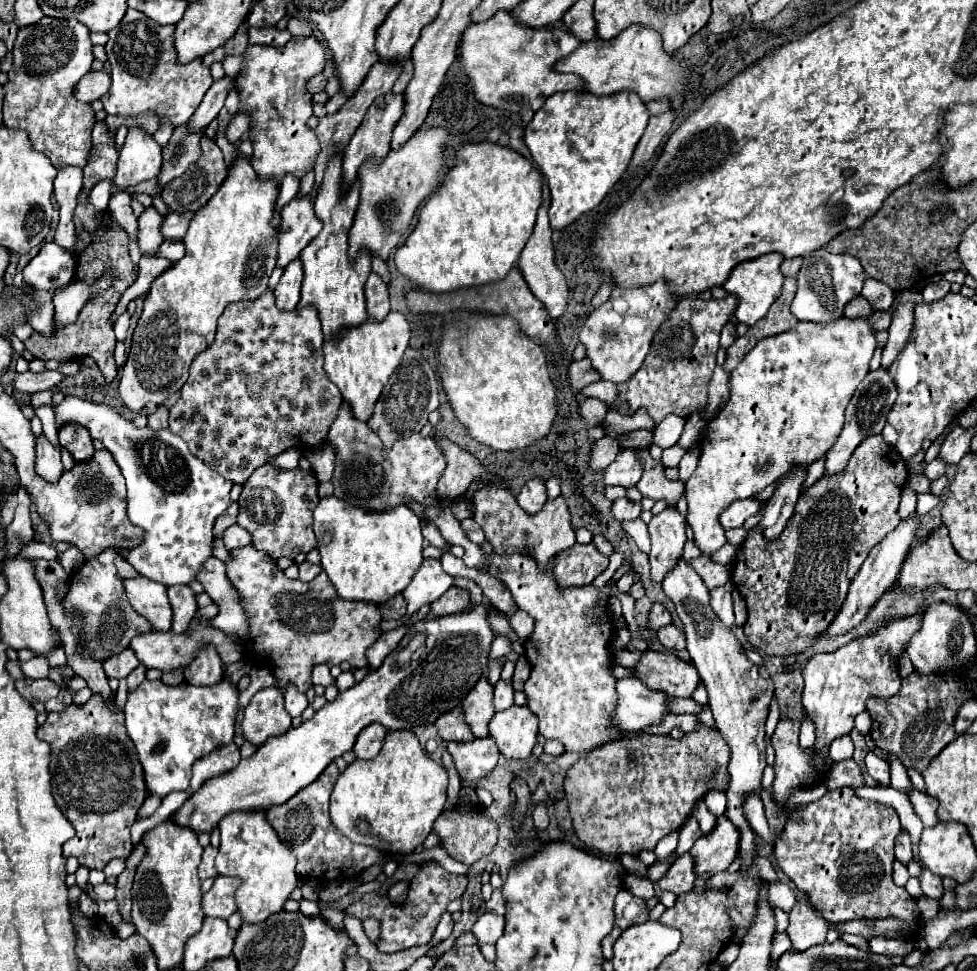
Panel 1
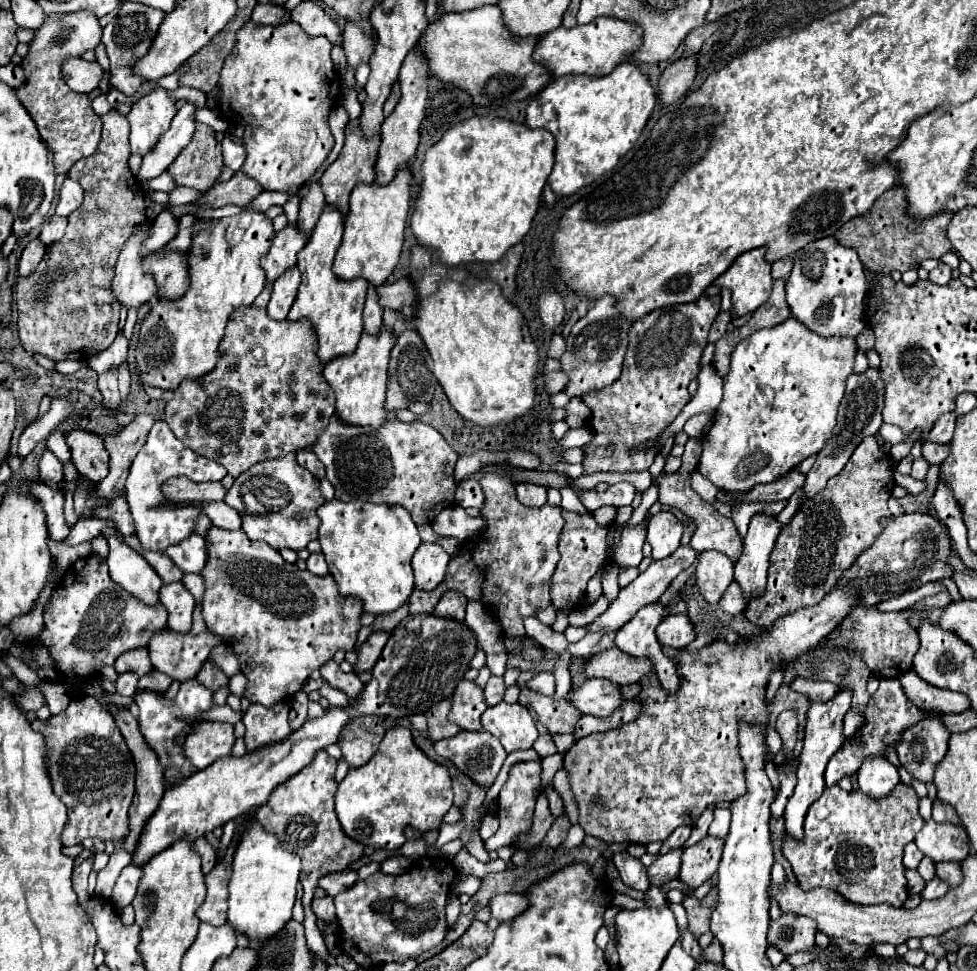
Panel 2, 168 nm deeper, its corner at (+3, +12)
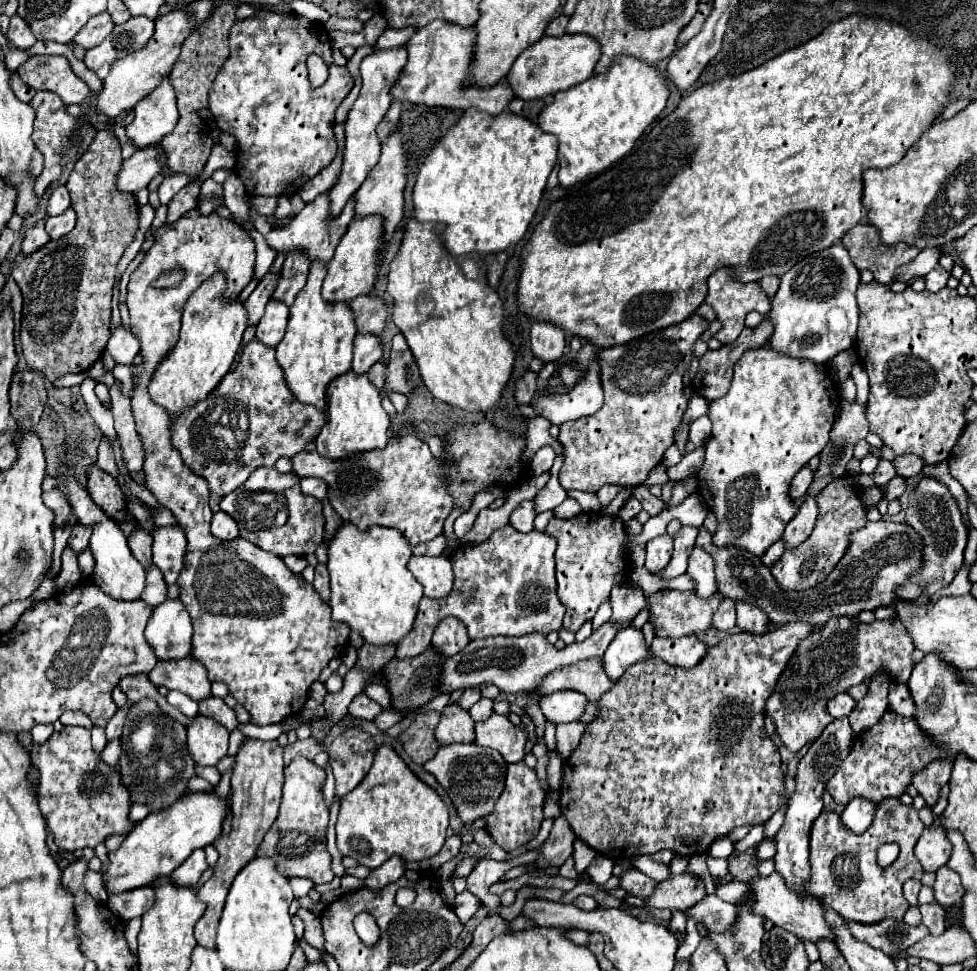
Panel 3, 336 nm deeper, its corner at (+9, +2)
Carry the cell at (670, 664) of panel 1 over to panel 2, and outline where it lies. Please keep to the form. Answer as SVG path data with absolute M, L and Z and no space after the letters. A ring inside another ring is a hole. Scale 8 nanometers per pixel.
M618 648L602 650L590 656L586 662L586 678L604 678L618 686L634 684L650 670L652 670L650 660L628 656Z

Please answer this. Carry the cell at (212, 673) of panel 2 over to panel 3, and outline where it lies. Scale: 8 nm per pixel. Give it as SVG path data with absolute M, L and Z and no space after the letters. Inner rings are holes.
M210 696L206 700L200 700L200 714L214 718L216 722L220 722L222 726L226 726L230 732L236 728L238 720L234 716L234 710L224 702L224 698L216 698Z

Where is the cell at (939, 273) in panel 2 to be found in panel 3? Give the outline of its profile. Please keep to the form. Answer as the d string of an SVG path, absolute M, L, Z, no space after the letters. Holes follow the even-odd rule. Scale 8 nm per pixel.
M938 264L932 272L928 272L928 274L924 276L924 280L926 280L926 290L928 290L928 292L938 292L938 290L942 290L942 288L946 286L948 278L950 278L950 272L946 272L946 270Z

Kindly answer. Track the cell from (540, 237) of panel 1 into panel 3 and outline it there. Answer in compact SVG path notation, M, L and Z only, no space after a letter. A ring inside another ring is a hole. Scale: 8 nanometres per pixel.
M534 322L530 332L530 344L536 358L544 362L558 360L564 354L564 330L552 322Z

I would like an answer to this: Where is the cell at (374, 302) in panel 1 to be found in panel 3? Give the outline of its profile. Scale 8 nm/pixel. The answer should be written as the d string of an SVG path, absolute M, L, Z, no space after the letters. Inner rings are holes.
M358 334L354 340L354 372L366 372L382 358L382 348L376 334Z

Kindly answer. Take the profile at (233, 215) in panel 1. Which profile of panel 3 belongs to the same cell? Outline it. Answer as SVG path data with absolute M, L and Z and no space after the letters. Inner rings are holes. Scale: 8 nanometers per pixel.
M216 272L188 298L182 312L180 338L152 374L148 386L152 400L168 412L174 412L174 416L182 410L182 406L192 406L214 390L214 386L230 370L240 348L242 334L248 324L248 312L238 296L228 302L224 290L226 276L224 272Z

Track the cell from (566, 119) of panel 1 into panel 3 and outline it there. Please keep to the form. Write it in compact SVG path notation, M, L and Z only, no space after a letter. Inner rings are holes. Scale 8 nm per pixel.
M616 56L606 74L596 74L566 92L556 92L554 100L538 114L538 126L558 136L560 186L570 188L588 176L602 174L610 164L624 158L664 110L668 94L666 78L654 66L632 56Z

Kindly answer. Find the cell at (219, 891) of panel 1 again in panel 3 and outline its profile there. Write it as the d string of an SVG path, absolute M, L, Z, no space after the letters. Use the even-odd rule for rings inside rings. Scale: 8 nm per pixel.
M246 738L236 754L236 764L232 770L232 832L230 836L220 836L214 846L220 852L220 858L214 866L214 874L208 882L204 882L198 890L198 898L206 904L204 916L196 922L194 934L200 946L214 948L216 946L216 928L218 920L224 908L226 894L230 890L232 878L242 870L248 860L256 856L256 848L262 842L264 834L270 830L272 822L276 820L278 814L278 804L280 804L280 790L284 782L284 760L282 760L282 748L278 746L276 740L256 740L256 738Z

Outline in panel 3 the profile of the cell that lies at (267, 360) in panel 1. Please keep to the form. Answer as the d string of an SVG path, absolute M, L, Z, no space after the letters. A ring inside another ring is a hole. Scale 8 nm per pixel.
M252 338L240 350L240 362L208 394L206 400L182 408L170 424L172 446L180 452L184 464L198 476L204 476L210 490L224 496L240 488L260 466L274 466L278 458L292 458L316 440L326 416L312 404L296 400L286 384L274 348Z

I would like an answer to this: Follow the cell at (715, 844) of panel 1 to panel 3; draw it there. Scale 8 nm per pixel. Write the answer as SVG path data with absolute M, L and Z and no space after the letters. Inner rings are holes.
M684 872L680 876L668 878L666 882L660 882L656 888L656 894L652 894L652 898L646 900L646 904L652 908L688 910L704 896L706 896L704 882L698 876Z

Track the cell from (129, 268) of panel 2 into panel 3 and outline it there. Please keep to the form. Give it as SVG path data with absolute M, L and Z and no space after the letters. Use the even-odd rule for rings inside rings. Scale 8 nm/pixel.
M120 322L114 332L110 334L106 352L112 354L112 358L116 360L116 364L132 364L136 354L140 352L140 342L136 340L134 328L126 326L124 322Z

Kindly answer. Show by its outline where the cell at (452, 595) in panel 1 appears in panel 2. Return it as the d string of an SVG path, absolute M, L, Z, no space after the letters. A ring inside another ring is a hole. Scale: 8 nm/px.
M446 592L446 596L442 596L442 600L438 602L434 614L436 616L442 616L442 618L448 618L448 620L460 620L464 622L464 616L466 616L466 596L462 596L460 592Z

